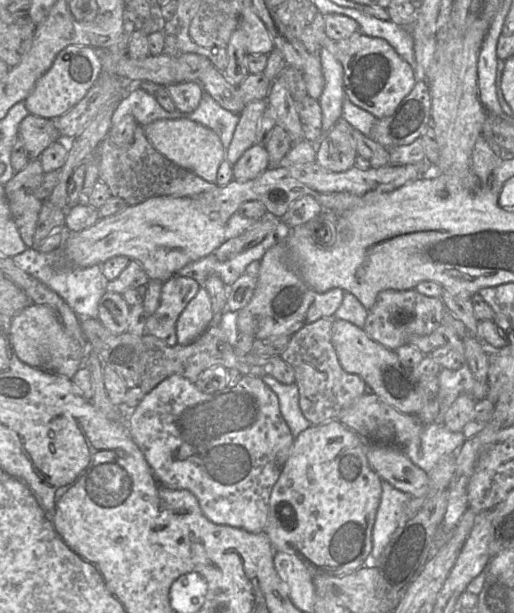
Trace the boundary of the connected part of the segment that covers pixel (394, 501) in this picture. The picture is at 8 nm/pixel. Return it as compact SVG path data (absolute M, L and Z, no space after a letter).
M381 481L382 493L372 531L372 551L364 566L374 567L402 522L402 511L411 495Z

